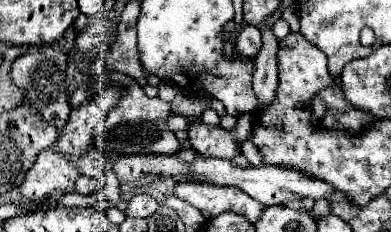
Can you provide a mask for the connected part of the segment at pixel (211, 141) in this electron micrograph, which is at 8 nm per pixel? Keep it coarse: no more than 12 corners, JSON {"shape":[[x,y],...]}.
{"shape":[[252,116],[234,130],[194,124],[192,150],[206,158],[234,158],[248,140]]}

